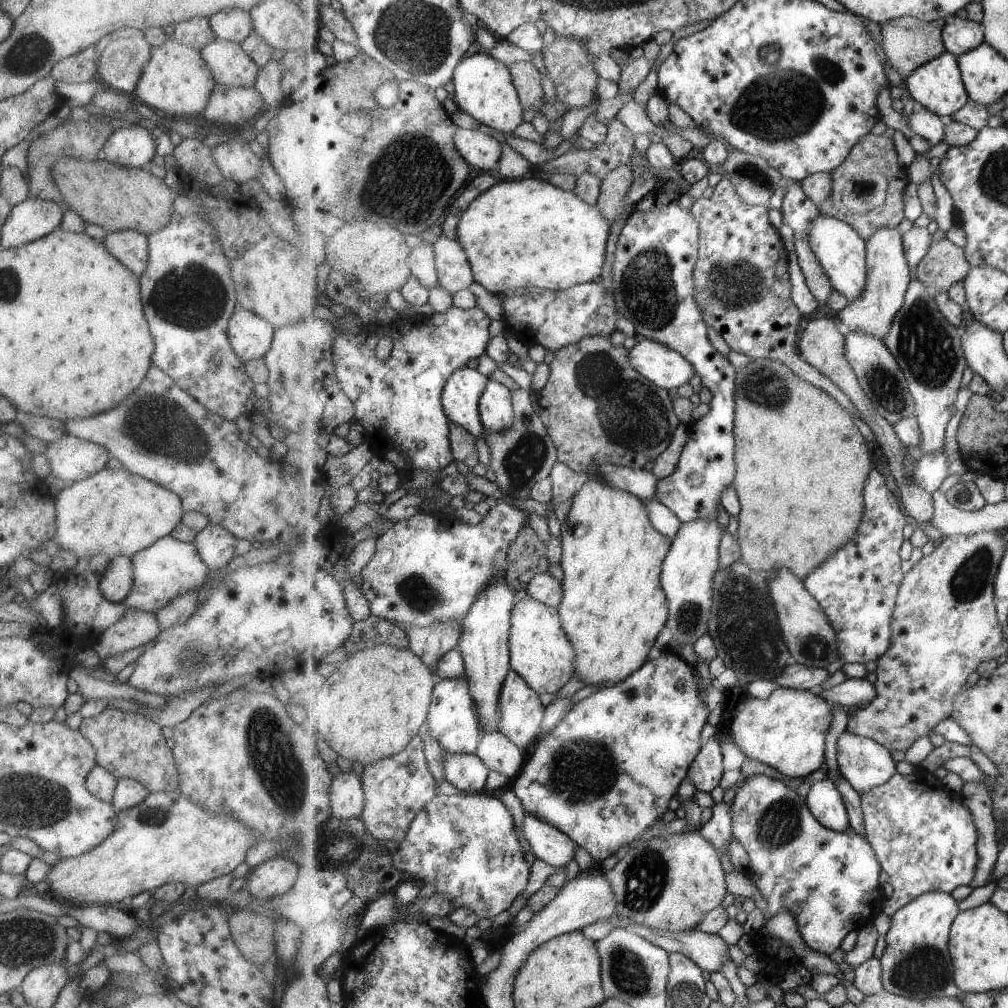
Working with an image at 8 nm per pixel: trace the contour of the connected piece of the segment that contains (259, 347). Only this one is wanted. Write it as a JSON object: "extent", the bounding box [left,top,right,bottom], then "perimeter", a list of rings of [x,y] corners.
{"extent":[226,307,274,363],"perimeter":[[[237,307],[229,317],[226,331],[230,347],[244,363],[263,358],[269,350],[274,328],[265,319]]]}

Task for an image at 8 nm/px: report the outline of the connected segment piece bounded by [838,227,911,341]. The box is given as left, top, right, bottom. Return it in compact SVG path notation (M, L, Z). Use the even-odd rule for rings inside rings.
M880 228L867 242L868 280L864 292L839 312L838 320L846 331L865 333L883 341L903 308L911 282L911 266L904 247L904 235L898 228Z

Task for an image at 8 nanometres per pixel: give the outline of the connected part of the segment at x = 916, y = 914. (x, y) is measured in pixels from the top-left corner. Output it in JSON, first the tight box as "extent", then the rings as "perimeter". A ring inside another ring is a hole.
{"extent":[882,891,962,999],"perimeter":[[[931,891],[900,908],[892,916],[892,927],[886,936],[886,948],[882,956],[884,988],[893,994],[912,999],[938,999],[962,994],[955,980],[955,967],[950,953],[950,934],[953,923],[961,914],[959,902],[951,894]]]}

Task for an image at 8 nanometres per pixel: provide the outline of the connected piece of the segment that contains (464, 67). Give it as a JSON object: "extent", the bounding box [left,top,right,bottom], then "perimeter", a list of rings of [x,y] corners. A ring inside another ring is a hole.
{"extent":[452,53,524,133],"perimeter":[[[469,53],[457,65],[452,78],[455,92],[453,98],[458,109],[496,131],[512,133],[523,122],[524,106],[521,104],[510,66],[489,53]]]}

